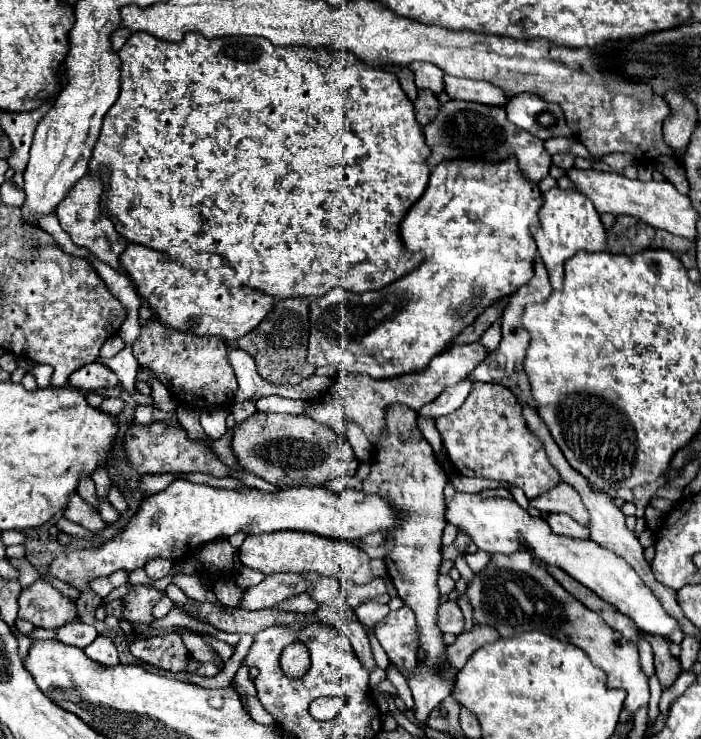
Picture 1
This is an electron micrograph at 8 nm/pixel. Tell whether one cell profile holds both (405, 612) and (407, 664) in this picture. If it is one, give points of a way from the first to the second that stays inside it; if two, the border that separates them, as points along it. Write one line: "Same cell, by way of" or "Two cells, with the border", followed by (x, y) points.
Same cell, by way of (399, 651), (409, 656)

